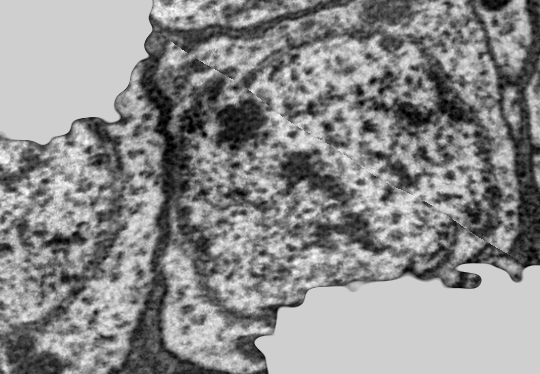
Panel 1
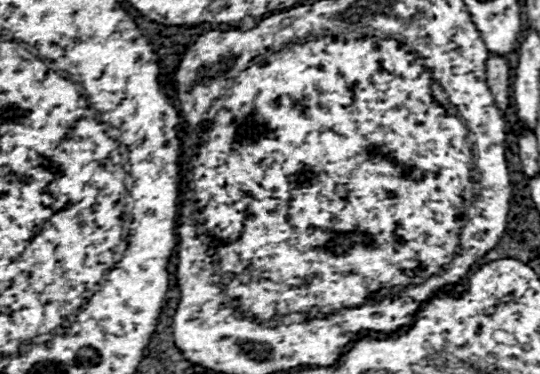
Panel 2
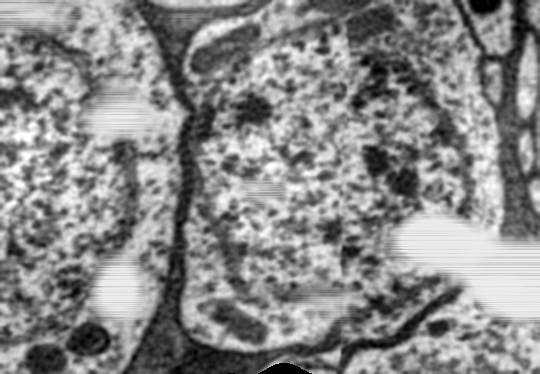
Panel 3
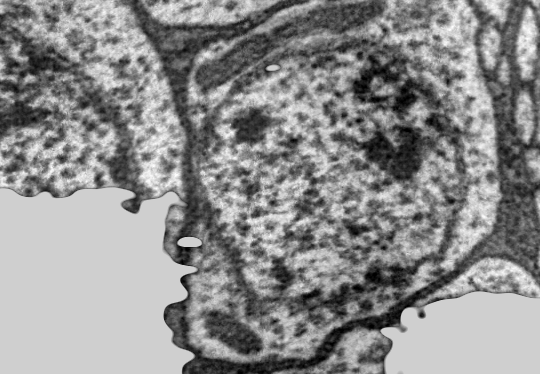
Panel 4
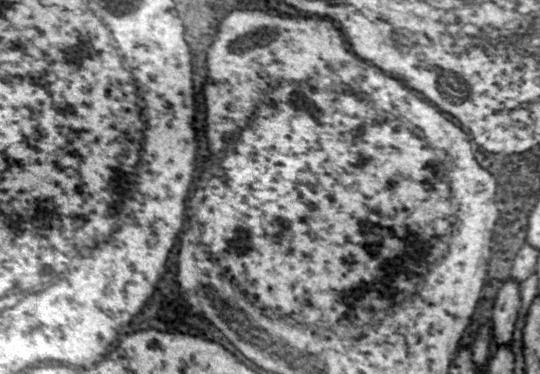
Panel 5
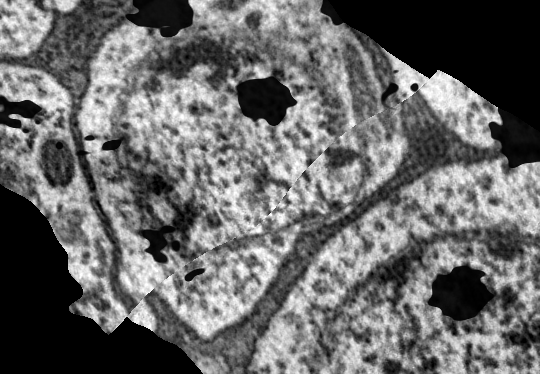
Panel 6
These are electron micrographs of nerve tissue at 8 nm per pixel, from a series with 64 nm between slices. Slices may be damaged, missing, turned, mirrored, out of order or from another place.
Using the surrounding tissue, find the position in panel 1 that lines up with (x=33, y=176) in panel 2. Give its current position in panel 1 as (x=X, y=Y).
(x=24, y=169)

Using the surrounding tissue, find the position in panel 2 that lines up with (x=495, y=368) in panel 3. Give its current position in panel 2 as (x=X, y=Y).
(x=495, y=352)

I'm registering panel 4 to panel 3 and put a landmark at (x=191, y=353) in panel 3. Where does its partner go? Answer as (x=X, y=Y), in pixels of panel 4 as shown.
(x=191, y=369)

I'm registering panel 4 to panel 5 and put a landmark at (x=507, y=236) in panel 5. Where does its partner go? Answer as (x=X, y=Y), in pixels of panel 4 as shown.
(x=511, y=175)

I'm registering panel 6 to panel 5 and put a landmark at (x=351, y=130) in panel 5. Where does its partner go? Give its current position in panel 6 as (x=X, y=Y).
(x=162, y=189)

